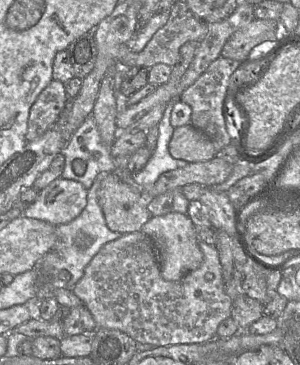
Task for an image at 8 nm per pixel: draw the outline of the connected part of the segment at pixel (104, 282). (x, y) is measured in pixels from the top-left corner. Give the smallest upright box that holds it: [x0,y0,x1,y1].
[72,231,232,346]

